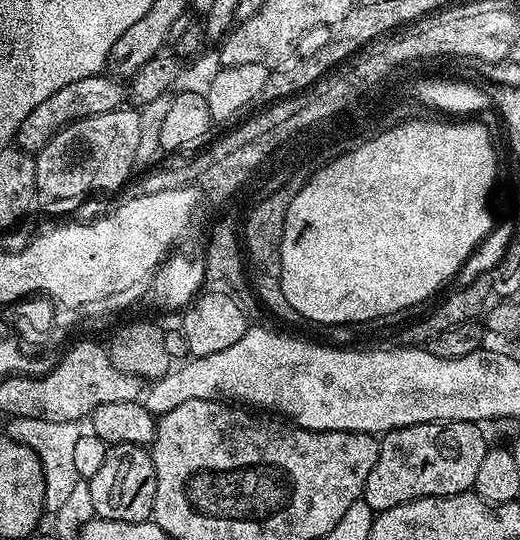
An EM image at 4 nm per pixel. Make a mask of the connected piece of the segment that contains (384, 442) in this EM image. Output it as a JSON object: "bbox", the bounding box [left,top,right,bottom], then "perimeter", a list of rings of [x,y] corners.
{"bbox":[363,420,487,514],"perimeter":[[[446,420],[395,428],[380,437],[381,449],[367,482],[363,499],[376,514],[424,496],[454,496],[470,491],[487,451],[485,436],[471,420]]]}

